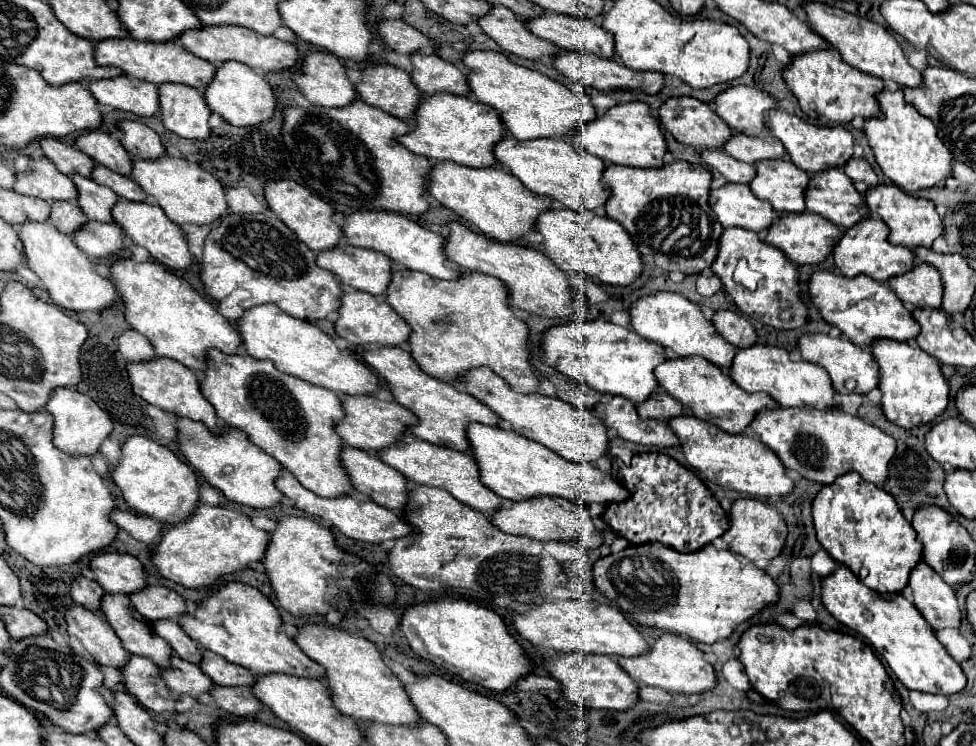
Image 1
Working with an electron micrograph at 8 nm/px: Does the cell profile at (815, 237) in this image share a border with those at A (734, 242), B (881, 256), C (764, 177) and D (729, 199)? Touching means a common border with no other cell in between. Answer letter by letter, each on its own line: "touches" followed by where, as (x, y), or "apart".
A: touches (779, 249)
B: touches (838, 242)
C: touches (793, 212)
D: touches (772, 224)

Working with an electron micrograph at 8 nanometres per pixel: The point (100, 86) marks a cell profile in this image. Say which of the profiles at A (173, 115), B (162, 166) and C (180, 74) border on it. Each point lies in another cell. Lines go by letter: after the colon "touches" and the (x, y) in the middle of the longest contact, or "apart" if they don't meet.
A: touches (158, 99)
B: apart
C: touches (141, 79)

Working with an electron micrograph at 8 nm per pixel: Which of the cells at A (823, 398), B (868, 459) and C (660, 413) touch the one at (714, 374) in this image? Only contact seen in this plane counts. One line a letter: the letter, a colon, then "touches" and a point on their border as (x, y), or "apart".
A: touches (752, 392)
B: touches (758, 414)
C: touches (675, 398)

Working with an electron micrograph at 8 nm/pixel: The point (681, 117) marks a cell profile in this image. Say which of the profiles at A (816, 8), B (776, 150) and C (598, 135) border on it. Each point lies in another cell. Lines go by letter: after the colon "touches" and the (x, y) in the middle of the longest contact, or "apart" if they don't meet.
A: apart
B: touches (727, 141)
C: touches (660, 124)

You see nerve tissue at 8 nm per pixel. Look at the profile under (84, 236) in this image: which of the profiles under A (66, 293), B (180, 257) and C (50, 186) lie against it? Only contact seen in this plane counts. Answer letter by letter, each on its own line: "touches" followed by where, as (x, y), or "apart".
A: touches (80, 248)
B: touches (120, 227)
C: apart

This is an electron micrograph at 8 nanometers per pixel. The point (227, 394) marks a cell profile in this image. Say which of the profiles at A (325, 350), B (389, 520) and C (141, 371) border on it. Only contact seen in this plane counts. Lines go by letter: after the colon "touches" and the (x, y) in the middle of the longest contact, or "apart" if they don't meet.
A: touches (291, 374)
B: touches (313, 491)
C: touches (210, 404)

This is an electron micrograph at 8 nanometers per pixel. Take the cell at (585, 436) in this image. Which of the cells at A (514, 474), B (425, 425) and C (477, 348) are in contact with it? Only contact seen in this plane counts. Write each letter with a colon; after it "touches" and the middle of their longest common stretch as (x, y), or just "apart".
A: touches (547, 447)
B: touches (479, 401)
C: touches (500, 377)

